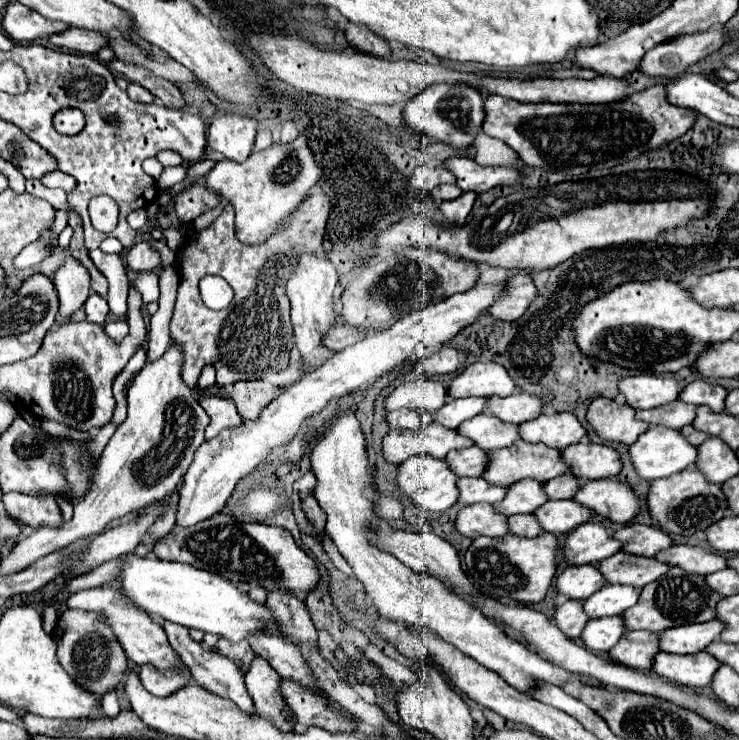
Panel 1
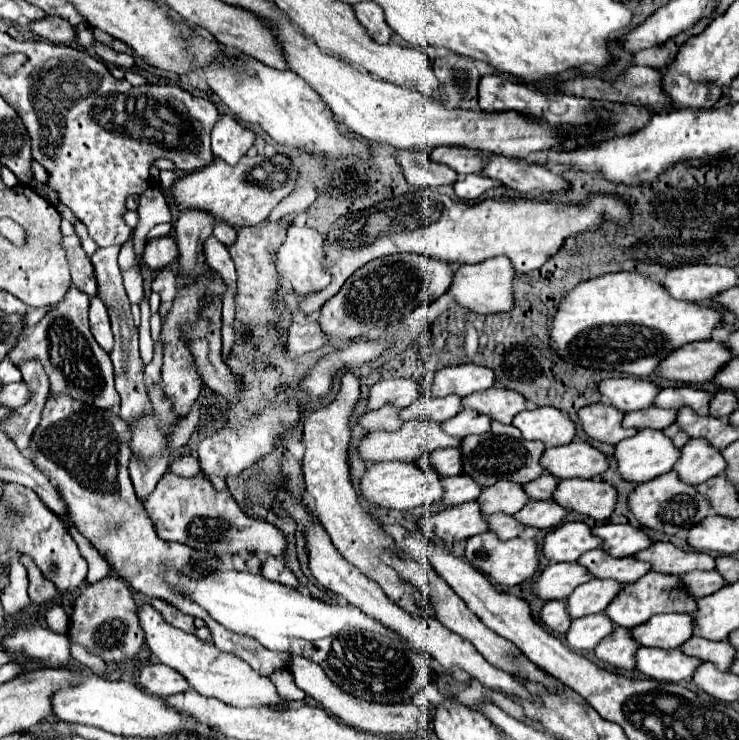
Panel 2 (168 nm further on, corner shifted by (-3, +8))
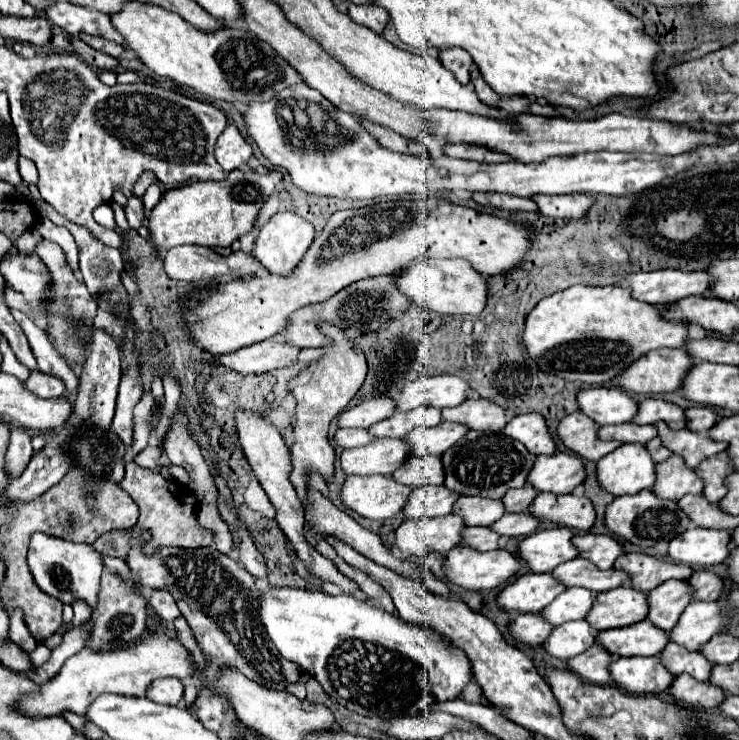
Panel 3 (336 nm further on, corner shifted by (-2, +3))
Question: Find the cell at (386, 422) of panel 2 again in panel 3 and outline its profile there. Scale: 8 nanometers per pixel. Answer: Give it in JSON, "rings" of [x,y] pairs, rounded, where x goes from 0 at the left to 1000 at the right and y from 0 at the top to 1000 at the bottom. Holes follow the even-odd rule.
{"rings":[[[456,580],[451,593],[459,604],[472,607],[472,604],[491,604],[502,599],[507,591],[502,591],[497,580]]]}

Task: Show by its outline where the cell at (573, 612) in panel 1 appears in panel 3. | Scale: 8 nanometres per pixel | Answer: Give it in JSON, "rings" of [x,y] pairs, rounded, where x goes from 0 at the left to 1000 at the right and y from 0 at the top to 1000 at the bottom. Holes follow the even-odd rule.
{"rings":[[[710,828],[710,831],[700,831],[691,842],[689,842],[689,855],[697,866],[702,866],[705,872],[716,872],[716,874],[727,874],[732,872],[740,858],[746,855],[748,845],[743,845],[740,839],[735,839],[735,834],[729,828]]]}

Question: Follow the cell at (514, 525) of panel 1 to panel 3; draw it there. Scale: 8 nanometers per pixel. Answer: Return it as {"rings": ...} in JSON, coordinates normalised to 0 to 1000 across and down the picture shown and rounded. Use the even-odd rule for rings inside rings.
{"rings":[[[629,712],[624,718],[624,736],[635,736],[645,745],[667,745],[675,739],[675,723],[662,712]]]}

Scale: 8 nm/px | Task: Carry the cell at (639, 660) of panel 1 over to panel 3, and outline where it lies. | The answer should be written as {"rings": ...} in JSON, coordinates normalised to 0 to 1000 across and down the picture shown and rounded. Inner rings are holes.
{"rings":[[[802,872],[792,882],[773,888],[767,893],[767,904],[781,909],[794,923],[821,926],[827,920],[824,896],[827,896],[827,885],[813,872]]]}

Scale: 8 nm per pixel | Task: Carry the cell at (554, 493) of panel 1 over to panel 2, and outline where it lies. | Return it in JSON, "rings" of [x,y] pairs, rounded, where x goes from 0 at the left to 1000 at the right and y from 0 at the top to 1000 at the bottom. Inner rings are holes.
{"rings":[[[739,638],[739,643],[731,643],[728,649],[720,649],[717,654],[709,654],[709,662],[723,676],[744,676],[747,668],[750,668],[750,659],[755,657],[755,651],[758,651],[755,646],[744,643]]]}

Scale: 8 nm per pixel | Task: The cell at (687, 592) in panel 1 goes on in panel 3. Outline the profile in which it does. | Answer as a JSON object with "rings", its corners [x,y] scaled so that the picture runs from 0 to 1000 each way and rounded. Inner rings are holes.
{"rings":[[[846,791],[829,799],[808,801],[802,809],[802,823],[797,823],[797,834],[792,834],[792,839],[797,839],[797,845],[808,853],[835,850],[870,839],[876,826],[876,801]]]}

